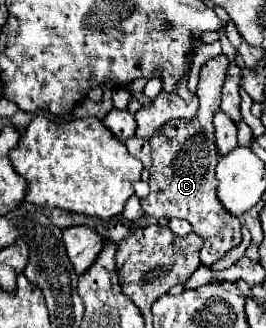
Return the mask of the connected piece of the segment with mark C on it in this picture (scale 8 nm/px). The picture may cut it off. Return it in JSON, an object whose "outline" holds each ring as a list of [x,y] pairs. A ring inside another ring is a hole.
{"outline":[[[217,55],[209,59],[201,67],[199,77],[199,111],[191,121],[173,119],[165,123],[153,137],[151,137],[151,157],[153,165],[149,169],[151,179],[149,187],[151,193],[141,201],[145,217],[155,219],[185,219],[191,223],[193,233],[203,237],[205,245],[201,247],[201,263],[211,265],[221,259],[231,247],[241,243],[241,223],[235,215],[231,215],[217,197],[217,175],[215,167],[219,161],[219,147],[215,143],[215,127],[213,127],[213,113],[219,109],[221,103],[221,85],[225,79],[225,65],[229,65],[227,55]]]}

